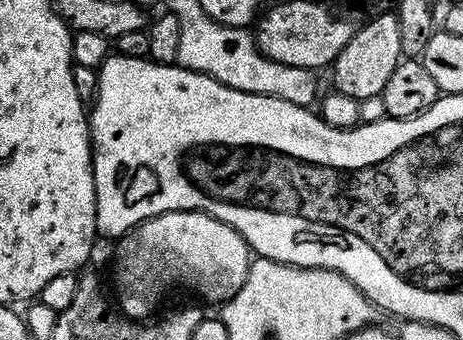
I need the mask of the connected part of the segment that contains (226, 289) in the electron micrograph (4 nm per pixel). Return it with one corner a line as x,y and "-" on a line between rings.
173,210
172,212
164,212
160,216
152,216
148,220
144,220
134,229
129,230
121,238
117,239
116,246
118,251
114,254
114,282
118,285
118,302
123,314
128,318
135,320
146,320
155,313
154,309
158,306
158,301
162,298
162,286
187,286
190,290
195,290
202,298
207,298
210,302
218,302
217,304
225,304
229,298
236,292
240,292
240,288
246,282
246,277
250,271
252,261
252,251
250,245
242,239
240,232
236,232
236,228
232,228
228,224
224,224
220,220
216,220
212,216
208,216
199,210

